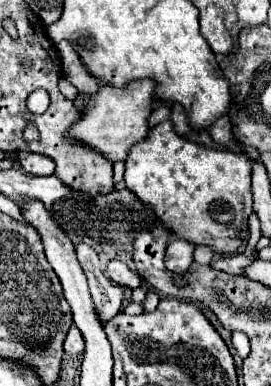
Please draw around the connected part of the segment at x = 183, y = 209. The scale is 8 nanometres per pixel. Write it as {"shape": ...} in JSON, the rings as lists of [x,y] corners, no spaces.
{"shape":[[[163,121],[149,131],[147,139],[135,143],[129,149],[125,159],[125,183],[127,189],[131,189],[145,205],[155,211],[155,215],[177,239],[189,241],[193,245],[205,245],[215,255],[233,255],[243,243],[243,237],[249,227],[247,221],[253,213],[251,163],[245,155],[237,155],[231,151],[215,151],[191,143],[173,131],[171,121]]]}

